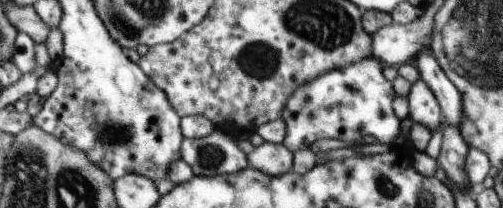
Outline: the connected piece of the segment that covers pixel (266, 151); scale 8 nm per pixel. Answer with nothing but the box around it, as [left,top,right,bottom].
[247,142,293,176]

